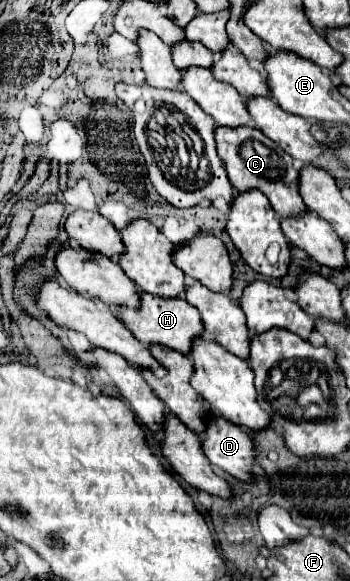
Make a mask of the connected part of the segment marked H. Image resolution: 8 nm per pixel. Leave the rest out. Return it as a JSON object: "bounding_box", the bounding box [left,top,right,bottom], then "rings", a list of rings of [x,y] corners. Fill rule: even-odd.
{"bounding_box":[117,292,203,356],"rings":[[[143,292],[141,296],[141,308],[139,310],[131,310],[131,308],[119,308],[117,310],[119,316],[123,318],[123,322],[127,324],[127,328],[135,334],[135,338],[143,344],[159,344],[165,348],[171,348],[175,352],[181,352],[185,356],[191,354],[191,346],[193,340],[203,336],[203,326],[201,326],[201,316],[197,314],[197,308],[191,306],[189,302],[181,300],[181,298],[173,298],[173,300],[165,300],[153,294]]]}

